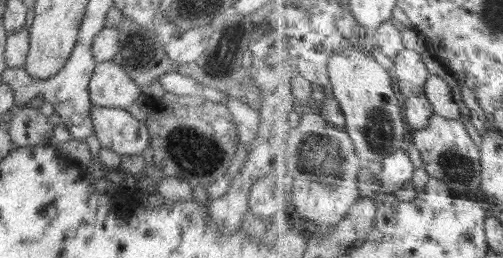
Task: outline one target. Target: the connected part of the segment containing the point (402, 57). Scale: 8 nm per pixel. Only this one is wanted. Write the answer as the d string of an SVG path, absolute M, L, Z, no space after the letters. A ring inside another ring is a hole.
M406 48L395 58L395 70L398 88L406 99L425 93L425 87L430 79L430 71L418 51Z

